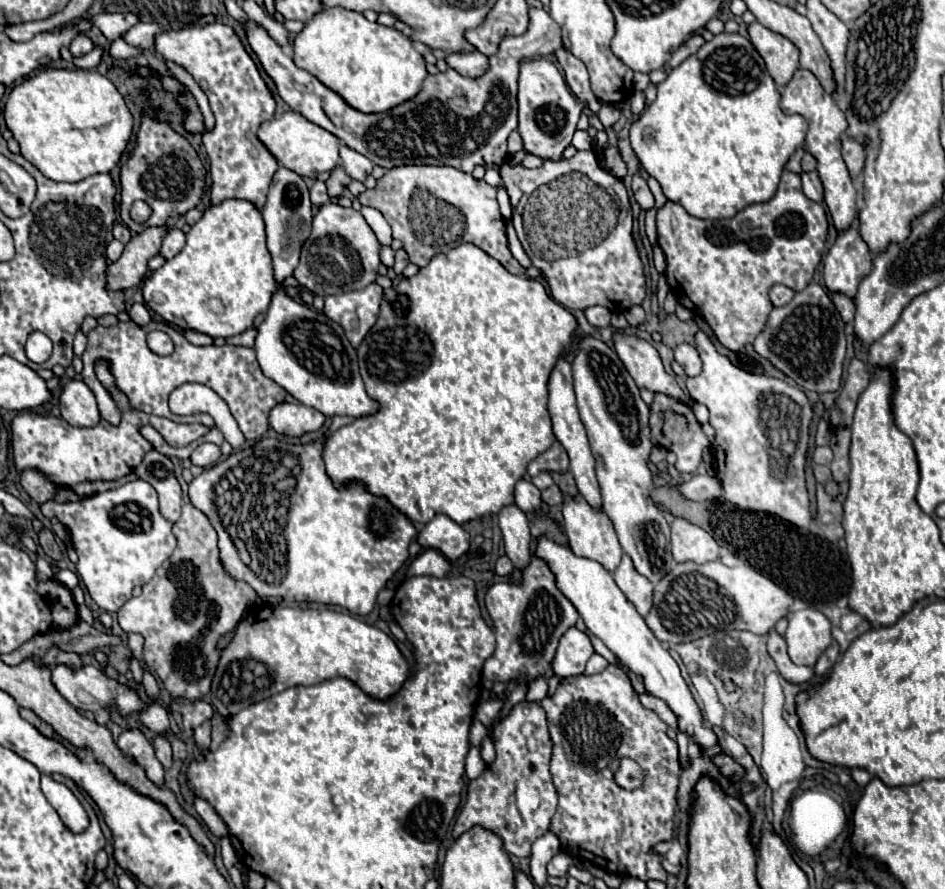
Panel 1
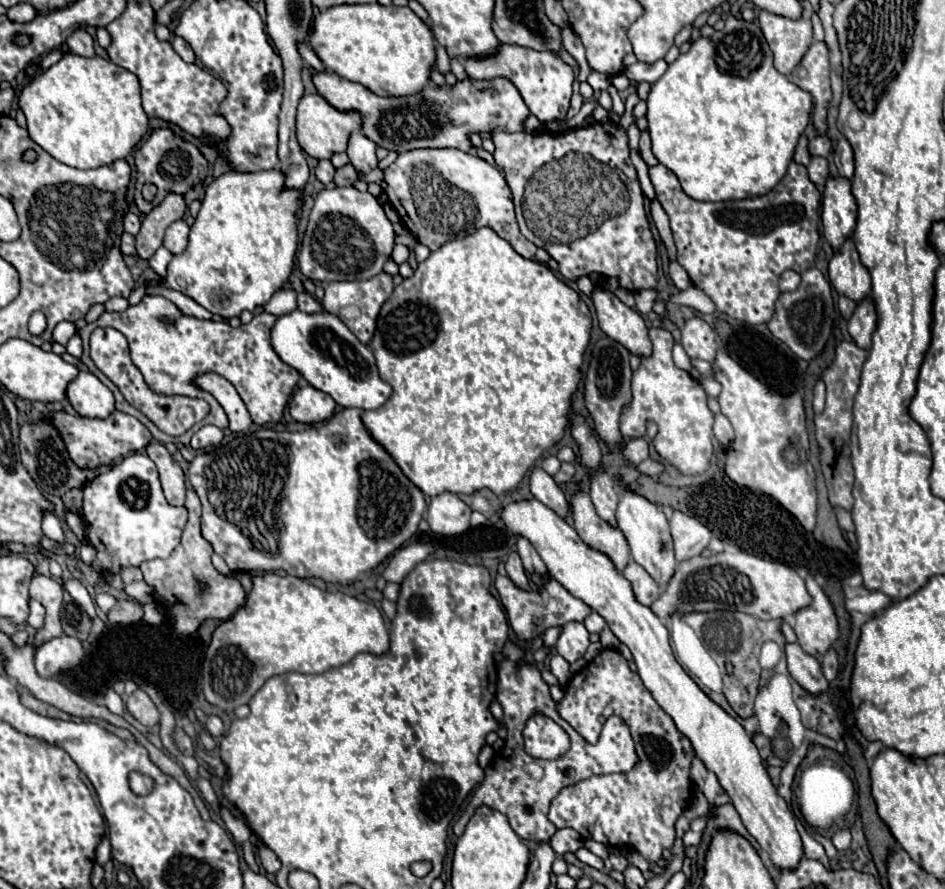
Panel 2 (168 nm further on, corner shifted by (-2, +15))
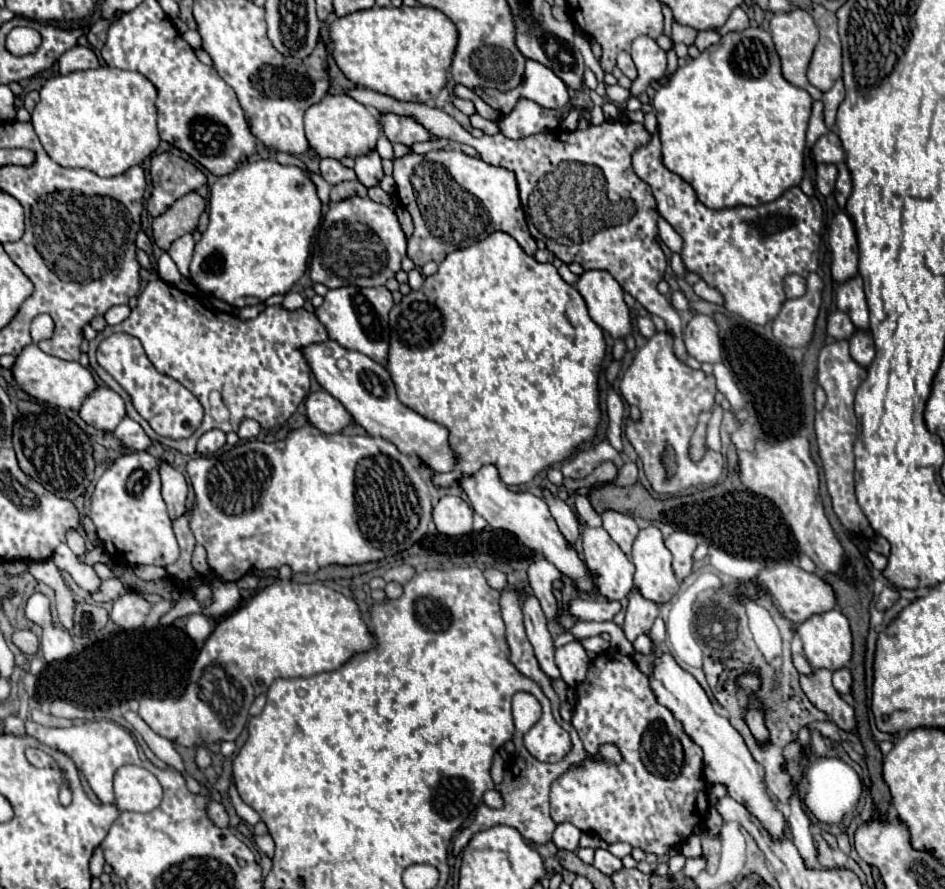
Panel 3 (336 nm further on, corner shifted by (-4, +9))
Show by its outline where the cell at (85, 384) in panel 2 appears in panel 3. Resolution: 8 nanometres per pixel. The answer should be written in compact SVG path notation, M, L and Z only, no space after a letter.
M99 386L85 398L79 414L89 426L103 432L113 432L117 424L125 418L125 402L111 388Z

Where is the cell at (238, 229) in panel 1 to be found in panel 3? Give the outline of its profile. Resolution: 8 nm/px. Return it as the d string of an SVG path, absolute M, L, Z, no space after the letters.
M273 158L243 164L235 172L217 178L211 188L209 228L195 246L191 280L203 292L211 292L237 308L261 304L273 294L285 294L307 270L309 246L319 222L321 200L307 170L283 166Z

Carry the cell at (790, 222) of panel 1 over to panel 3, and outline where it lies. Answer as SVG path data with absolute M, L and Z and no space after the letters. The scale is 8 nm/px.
M659 130L653 134L651 142L643 148L639 148L633 154L633 170L635 174L645 180L653 196L659 204L661 216L681 234L683 238L683 252L681 258L687 266L689 272L697 272L711 288L717 288L725 296L725 308L733 314L743 316L745 320L753 324L767 324L771 322L785 298L783 292L783 280L787 274L799 274L807 276L817 270L817 250L821 244L821 232L823 232L823 210L817 198L809 198L801 192L801 188L791 188L777 200L769 204L761 204L755 208L749 206L735 206L735 208L723 208L723 210L711 210L705 204L699 202L693 186L685 182L679 174L671 172L663 164L661 156L661 140L659 140Z

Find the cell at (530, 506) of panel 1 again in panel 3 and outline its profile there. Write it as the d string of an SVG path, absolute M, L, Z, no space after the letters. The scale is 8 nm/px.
M543 490L543 498L547 500L549 510L551 510L551 514L553 514L553 518L557 522L561 534L565 536L567 544L571 548L575 548L577 538L579 538L579 524L577 524L577 518L575 518L573 510L563 500L559 500L555 494L551 494L549 490Z

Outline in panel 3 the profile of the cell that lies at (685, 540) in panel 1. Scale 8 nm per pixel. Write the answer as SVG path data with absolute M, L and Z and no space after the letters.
M675 530L671 536L665 538L665 548L673 554L673 572L677 580L683 580L691 574L695 546L697 546L697 538L681 530Z

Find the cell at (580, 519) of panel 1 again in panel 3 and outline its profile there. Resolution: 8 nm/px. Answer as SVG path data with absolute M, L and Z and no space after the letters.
M585 528L581 532L581 544L583 544L583 560L587 564L587 570L591 576L595 576L595 588L603 598L627 598L633 588L633 572L635 566L631 560L623 554L617 542L611 540L611 536L603 528Z

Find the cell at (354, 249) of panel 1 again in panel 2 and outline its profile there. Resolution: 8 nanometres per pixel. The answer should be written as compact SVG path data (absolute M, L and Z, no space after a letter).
M353 186L325 188L317 194L307 228L297 252L299 270L319 282L367 280L383 270L395 246L395 232L387 220L379 198L359 192Z

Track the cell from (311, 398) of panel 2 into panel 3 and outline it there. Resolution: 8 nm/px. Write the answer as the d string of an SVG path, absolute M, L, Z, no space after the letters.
M325 390L309 394L305 406L309 422L325 434L339 434L353 420L347 408Z

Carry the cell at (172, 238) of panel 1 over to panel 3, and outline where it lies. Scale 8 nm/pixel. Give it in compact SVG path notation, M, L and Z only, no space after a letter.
M185 234L179 240L175 240L171 244L171 248L167 250L167 254L173 258L173 262L177 264L179 272L183 274L185 280L189 278L189 264L191 264L191 258L193 258L193 248L195 248L193 236L191 234Z

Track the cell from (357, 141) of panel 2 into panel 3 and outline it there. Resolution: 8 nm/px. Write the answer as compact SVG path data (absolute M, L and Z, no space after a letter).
M371 152L367 156L359 156L355 160L355 174L357 174L357 180L365 186L365 188L371 188L371 186L377 186L383 178L383 170L381 170L381 158L377 152Z

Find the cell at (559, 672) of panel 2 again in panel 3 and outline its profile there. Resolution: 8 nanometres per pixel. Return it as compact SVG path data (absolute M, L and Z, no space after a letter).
M531 588L525 590L527 594L527 600L523 602L523 614L525 614L525 630L527 630L527 638L535 650L535 656L537 656L537 662L539 662L539 668L551 678L551 680L557 680L561 674L559 674L559 668L555 666L555 660L553 660L553 652L555 652L555 646L553 646L553 638L547 630L547 618L537 602L537 598L533 596Z

